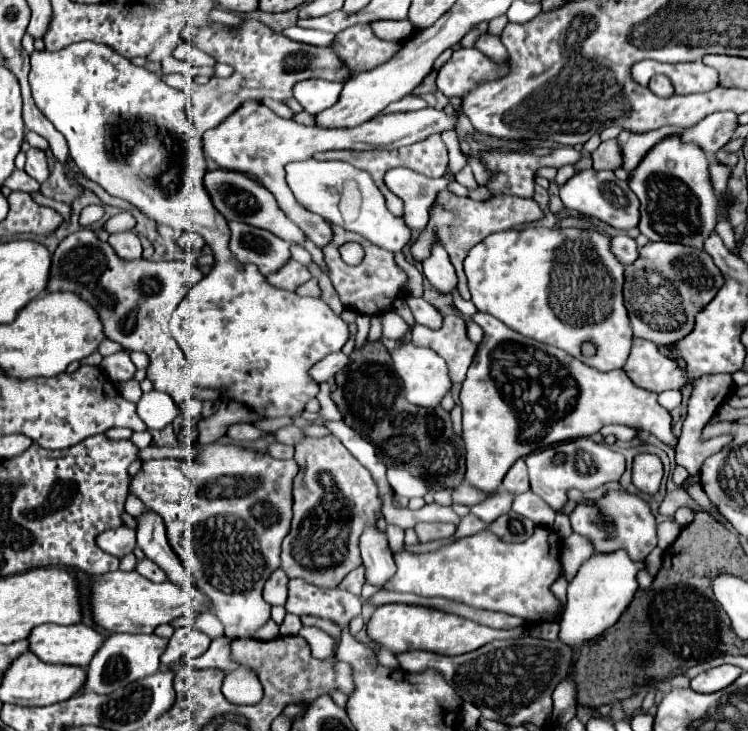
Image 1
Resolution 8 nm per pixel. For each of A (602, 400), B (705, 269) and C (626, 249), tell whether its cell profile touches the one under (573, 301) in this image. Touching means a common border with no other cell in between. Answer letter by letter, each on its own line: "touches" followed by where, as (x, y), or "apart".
A: touches (547, 344)
B: touches (625, 305)
C: touches (614, 254)

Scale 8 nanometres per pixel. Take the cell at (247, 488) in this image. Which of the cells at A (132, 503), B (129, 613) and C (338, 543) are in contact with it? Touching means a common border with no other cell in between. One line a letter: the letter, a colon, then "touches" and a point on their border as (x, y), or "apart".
A: touches (138, 498)
B: touches (205, 594)
C: touches (292, 510)

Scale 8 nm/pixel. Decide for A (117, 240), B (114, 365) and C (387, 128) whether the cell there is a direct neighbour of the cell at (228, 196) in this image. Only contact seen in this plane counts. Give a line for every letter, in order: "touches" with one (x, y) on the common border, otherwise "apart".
A: apart
B: apart
C: touches (283, 210)

